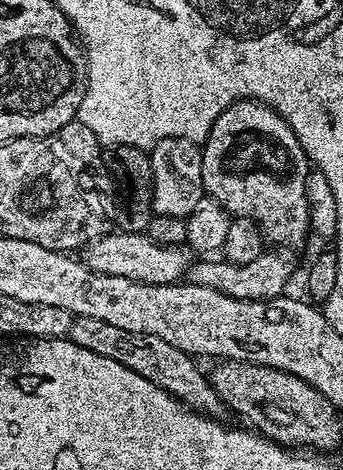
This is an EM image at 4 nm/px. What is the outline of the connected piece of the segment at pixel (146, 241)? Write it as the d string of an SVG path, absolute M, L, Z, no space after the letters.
M106 231L98 240L85 245L83 259L92 272L115 274L115 278L131 278L144 284L175 284L188 273L191 252L180 244L160 244L144 232Z

